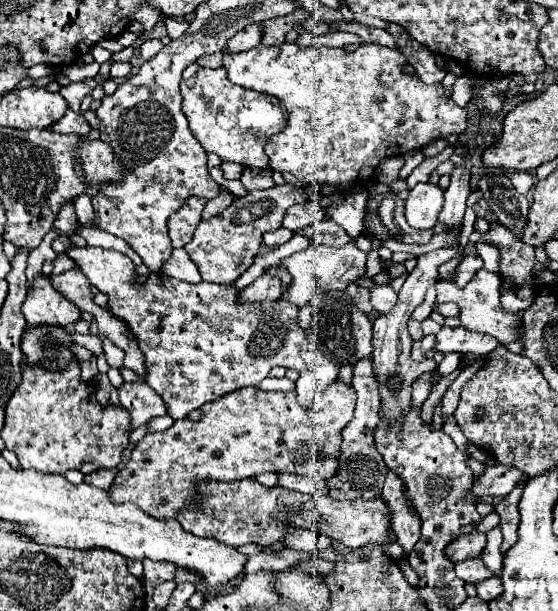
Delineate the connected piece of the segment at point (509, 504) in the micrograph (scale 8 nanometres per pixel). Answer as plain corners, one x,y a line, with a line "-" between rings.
522,485
512,489
512,493
494,507
496,513
500,515
500,529
504,533
502,555
506,555
506,551
518,541
518,523
520,523
518,503
520,503
520,497
522,497

